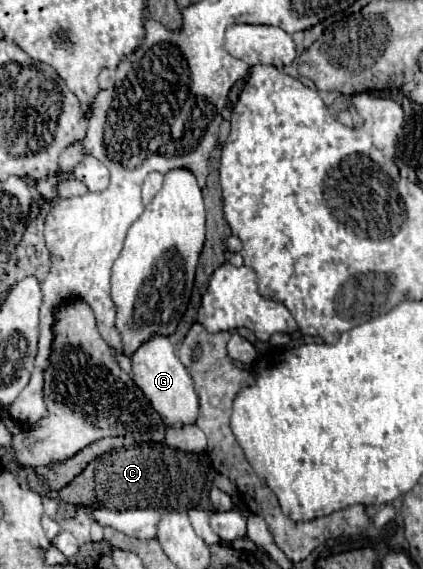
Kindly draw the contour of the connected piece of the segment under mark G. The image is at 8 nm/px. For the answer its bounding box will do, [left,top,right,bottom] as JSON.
[131,335,199,427]

